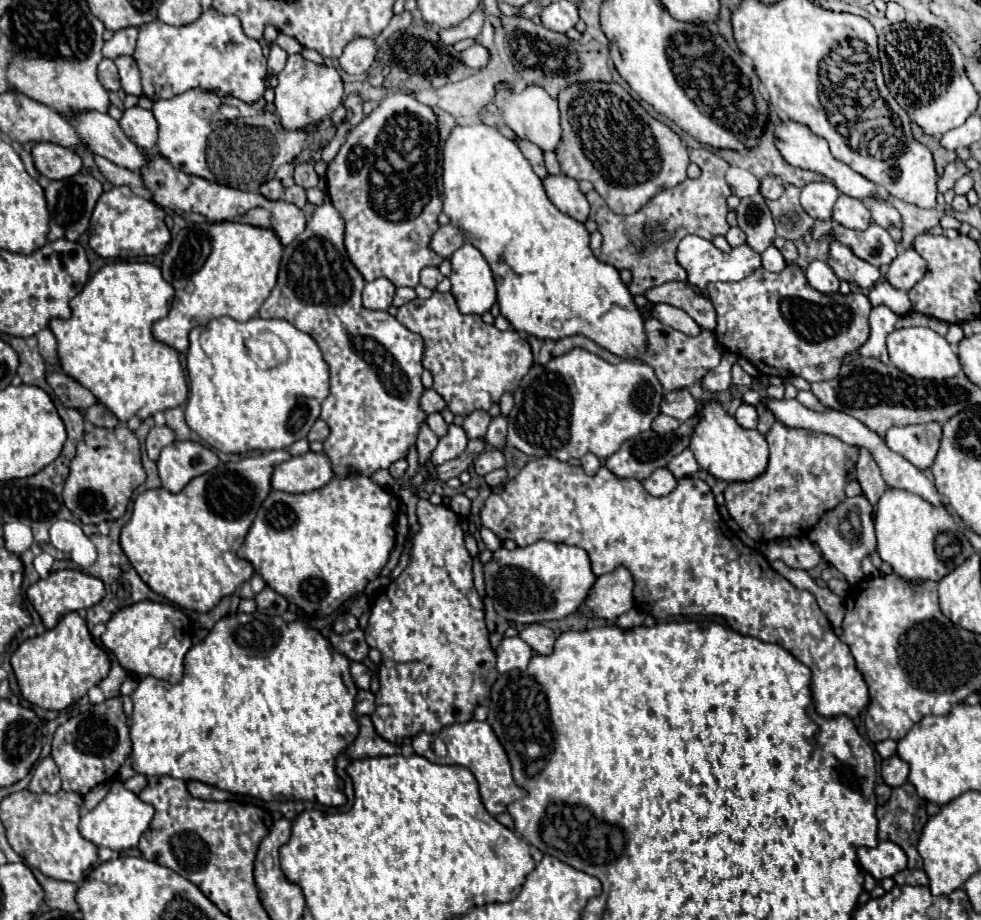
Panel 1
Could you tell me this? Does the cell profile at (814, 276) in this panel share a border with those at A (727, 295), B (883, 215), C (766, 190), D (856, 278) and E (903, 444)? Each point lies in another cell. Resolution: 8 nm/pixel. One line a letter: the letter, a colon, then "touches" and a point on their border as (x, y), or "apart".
A: touches (815, 288)
B: apart
C: apart
D: touches (833, 271)
E: apart

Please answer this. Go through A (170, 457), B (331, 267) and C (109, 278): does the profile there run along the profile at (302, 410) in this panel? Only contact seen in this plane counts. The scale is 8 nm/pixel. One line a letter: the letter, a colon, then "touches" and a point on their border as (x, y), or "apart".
A: touches (209, 446)
B: touches (315, 343)
C: touches (186, 380)

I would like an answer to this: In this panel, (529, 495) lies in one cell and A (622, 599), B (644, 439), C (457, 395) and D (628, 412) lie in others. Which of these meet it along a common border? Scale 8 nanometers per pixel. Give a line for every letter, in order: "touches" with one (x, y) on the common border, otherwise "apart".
A: touches (631, 577)
B: touches (620, 477)
C: apart
D: touches (551, 457)

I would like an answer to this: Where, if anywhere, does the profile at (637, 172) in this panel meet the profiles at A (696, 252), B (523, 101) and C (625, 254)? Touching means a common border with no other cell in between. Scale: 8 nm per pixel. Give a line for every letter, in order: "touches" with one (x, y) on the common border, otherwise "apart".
A: apart
B: touches (560, 124)
C: touches (640, 207)

